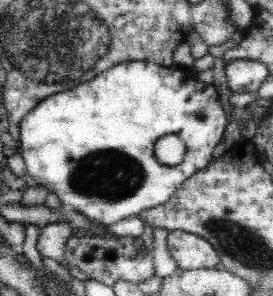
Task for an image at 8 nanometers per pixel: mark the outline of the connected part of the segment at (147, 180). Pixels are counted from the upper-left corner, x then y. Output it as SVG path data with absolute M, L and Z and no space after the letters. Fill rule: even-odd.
M128 61L34 105L20 121L16 141L20 144L26 172L39 186L55 193L64 209L78 211L94 225L110 226L130 216L139 217L144 211L170 201L194 173L214 159L213 149L222 139L226 126L220 94L213 83L200 82L191 69ZM168 133L177 135L186 144L186 159L174 168L161 165L154 156L156 139Z

